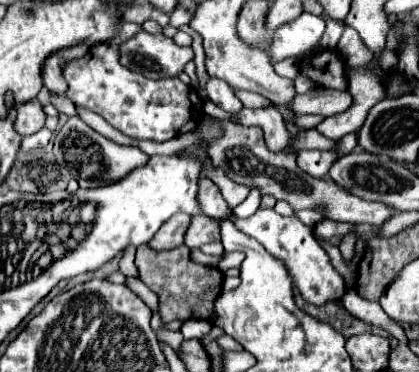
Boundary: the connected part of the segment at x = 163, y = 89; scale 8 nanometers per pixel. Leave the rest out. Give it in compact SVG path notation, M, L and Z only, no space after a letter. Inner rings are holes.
M124 22L122 32L106 42L96 44L88 50L88 54L64 68L64 78L68 82L66 96L80 108L88 108L100 114L108 124L124 132L126 136L140 140L166 142L186 132L194 132L202 120L202 100L194 92L192 86L184 84L178 77L152 80L126 70L118 62L118 46L120 42L132 38L142 28L132 22ZM162 98L162 100L156 100Z

